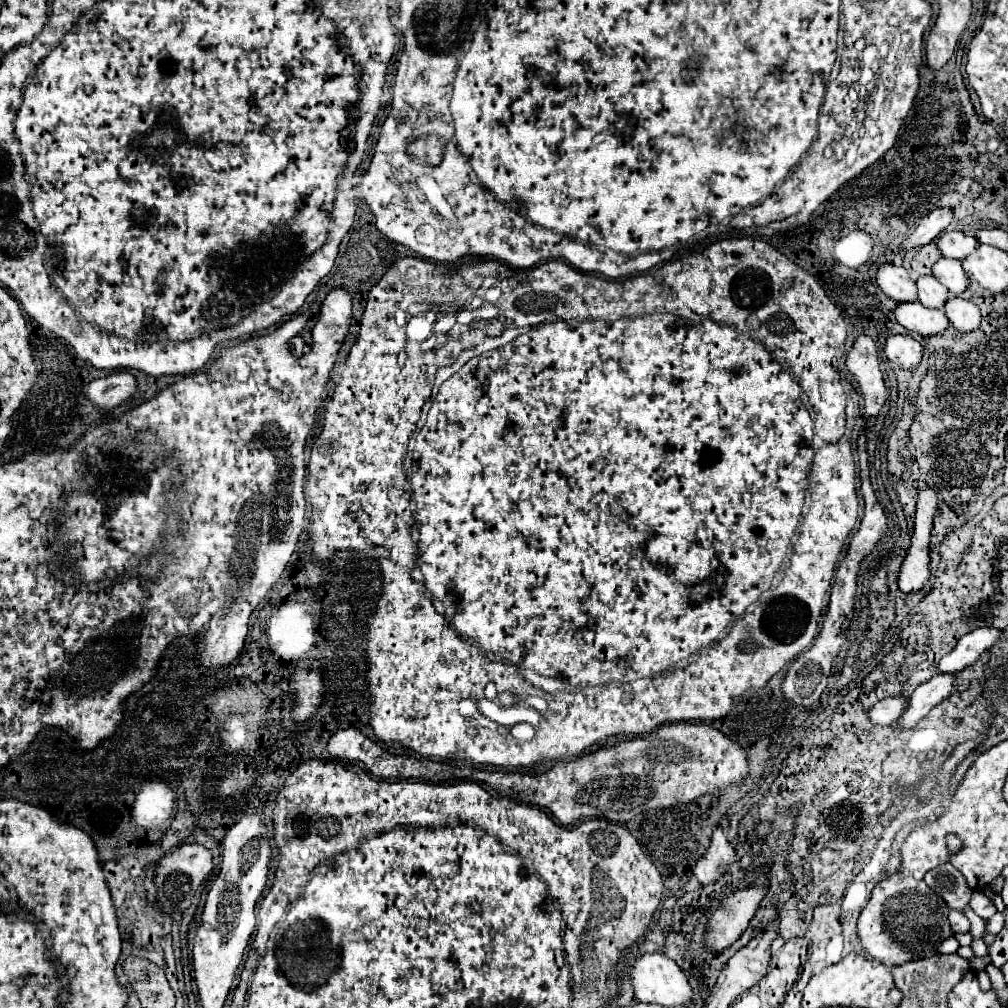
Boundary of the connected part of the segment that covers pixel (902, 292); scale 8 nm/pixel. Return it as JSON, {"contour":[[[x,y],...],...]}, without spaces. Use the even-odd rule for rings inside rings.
{"contour":[[[881,265],[877,271],[877,283],[883,293],[897,303],[917,301],[917,285],[903,267]]]}

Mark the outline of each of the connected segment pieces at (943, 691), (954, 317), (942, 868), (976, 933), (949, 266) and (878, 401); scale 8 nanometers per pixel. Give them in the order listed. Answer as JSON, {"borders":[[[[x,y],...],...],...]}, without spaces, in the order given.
{"borders":[[[[939,673],[931,681],[919,685],[911,693],[909,707],[903,713],[903,717],[899,719],[901,727],[905,727],[905,729],[915,727],[919,723],[919,719],[923,719],[935,705],[945,701],[953,693],[955,679],[957,679],[955,673]]],[[[951,297],[945,303],[945,315],[951,321],[951,325],[963,333],[975,331],[981,323],[981,311],[973,301],[967,301],[963,297]]],[[[951,863],[937,865],[935,869],[931,869],[925,875],[925,883],[935,893],[939,893],[951,909],[965,909],[973,895],[969,891],[969,885],[965,883],[965,877]]],[[[967,907],[963,913],[967,915],[967,919],[969,919],[969,923],[971,923],[971,935],[973,935],[973,937],[977,937],[977,939],[981,939],[981,937],[983,937],[983,931],[985,931],[987,921],[985,921],[985,919],[981,919],[981,917],[971,909],[971,907]]],[[[939,259],[933,265],[933,275],[949,289],[949,293],[953,295],[961,295],[967,285],[969,285],[969,277],[965,275],[961,263],[957,259]]],[[[869,335],[857,337],[851,351],[847,353],[845,365],[859,383],[865,401],[865,417],[877,417],[875,411],[881,411],[881,407],[885,405],[883,373],[879,369],[877,343]]]]}

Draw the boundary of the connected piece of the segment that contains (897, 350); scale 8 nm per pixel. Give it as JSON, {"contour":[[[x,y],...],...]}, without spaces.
{"contour":[[[891,335],[885,343],[887,359],[901,369],[917,369],[923,359],[923,347],[909,335]]]}

